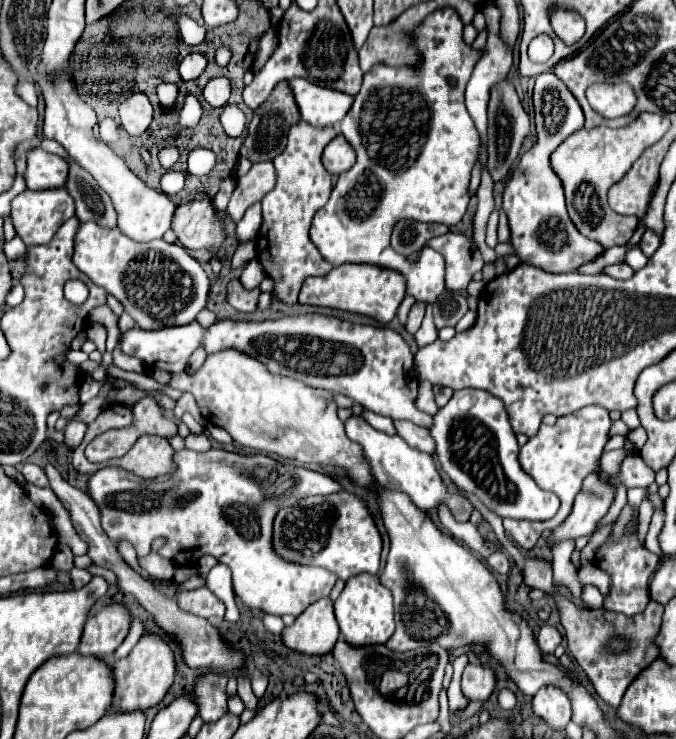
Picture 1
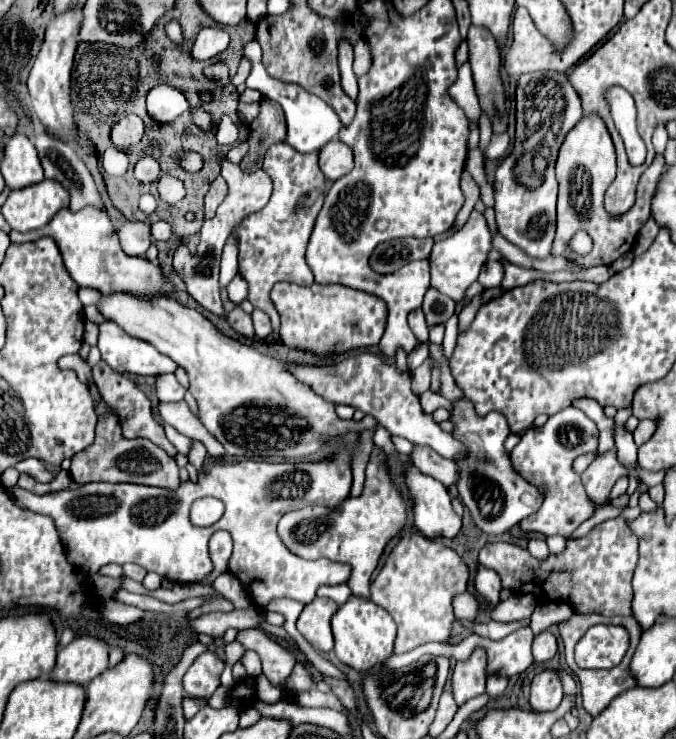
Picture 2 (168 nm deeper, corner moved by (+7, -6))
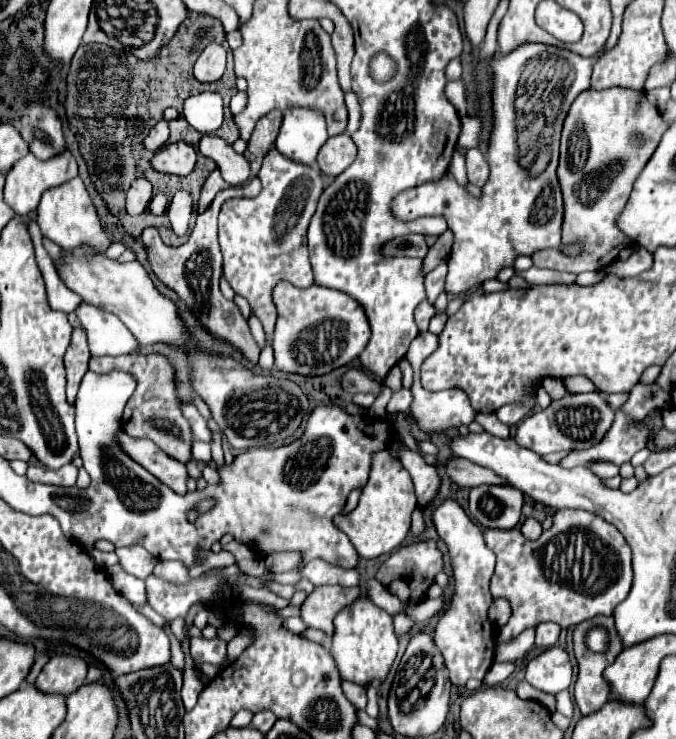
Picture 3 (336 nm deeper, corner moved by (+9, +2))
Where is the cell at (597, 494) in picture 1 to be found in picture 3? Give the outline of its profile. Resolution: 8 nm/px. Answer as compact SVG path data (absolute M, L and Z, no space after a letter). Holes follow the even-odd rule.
M618 412L612 428L606 432L602 442L586 450L572 450L560 462L560 466L586 468L588 462L612 462L616 466L622 466L624 462L630 462L630 458L646 446L646 440L648 440L648 428L640 426L640 422L634 422Z

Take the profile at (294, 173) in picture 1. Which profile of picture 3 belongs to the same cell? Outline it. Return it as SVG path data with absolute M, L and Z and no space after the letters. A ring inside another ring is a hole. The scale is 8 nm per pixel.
M272 146L262 162L258 178L262 180L258 198L234 198L224 202L218 240L224 256L226 280L236 294L242 294L250 302L250 308L262 320L270 336L276 324L272 286L278 280L288 280L298 288L314 284L306 250L306 230L322 194L322 172L284 158L276 146Z

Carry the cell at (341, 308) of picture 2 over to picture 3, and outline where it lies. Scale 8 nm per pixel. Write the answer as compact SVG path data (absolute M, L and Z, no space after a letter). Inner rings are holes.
M280 280L272 292L278 320L272 336L274 366L284 372L302 376L322 376L354 360L370 340L370 322L364 308L344 292L312 284L310 288L296 288Z

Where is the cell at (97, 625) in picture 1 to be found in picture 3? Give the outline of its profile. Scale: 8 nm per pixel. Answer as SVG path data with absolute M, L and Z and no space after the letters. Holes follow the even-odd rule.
M56 654L38 674L36 686L42 692L58 692L68 696L86 682L86 674L88 662L84 658L72 654Z

